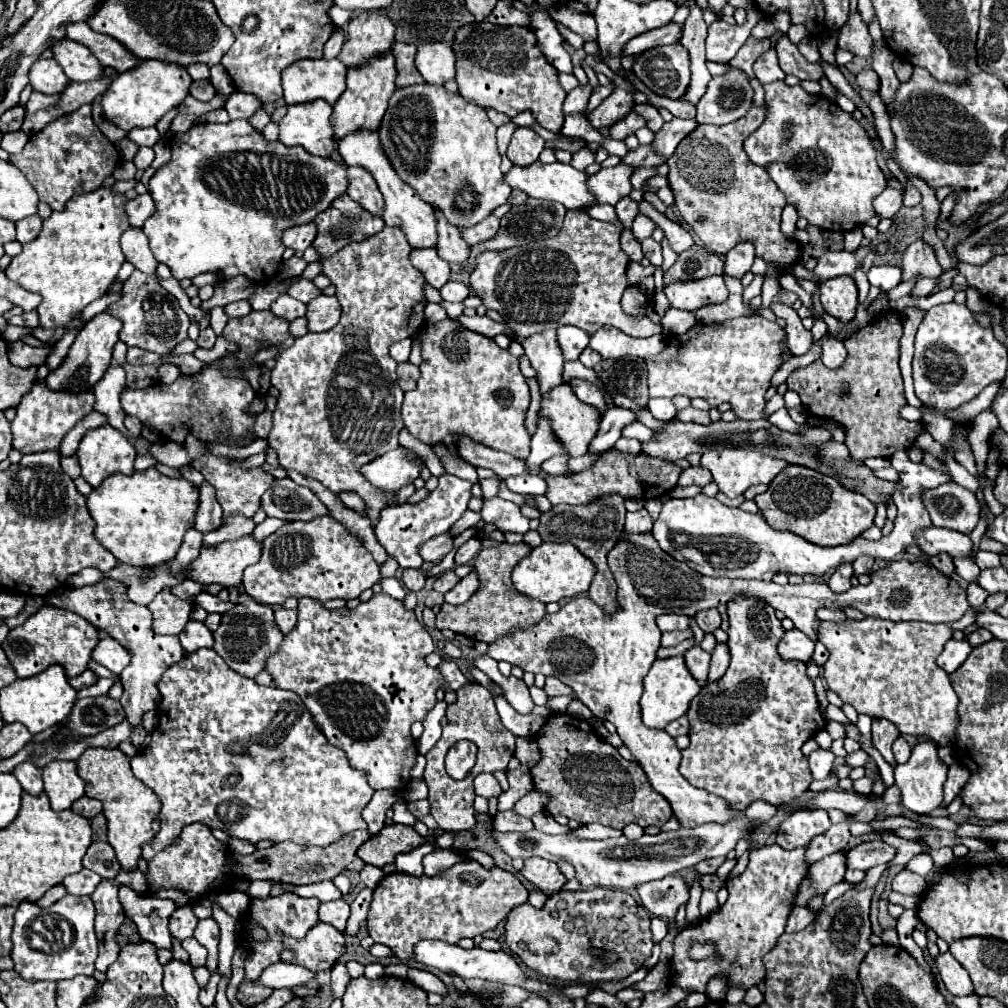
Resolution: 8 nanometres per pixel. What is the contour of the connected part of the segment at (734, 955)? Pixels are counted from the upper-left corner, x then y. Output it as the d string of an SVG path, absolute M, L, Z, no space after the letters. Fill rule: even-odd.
M777 843L765 845L755 855L751 855L745 873L727 881L729 899L719 907L719 913L705 917L697 927L683 929L675 939L675 955L671 957L671 985L679 985L683 989L693 989L705 993L705 985L709 977L717 973L727 973L729 983L741 983L745 989L757 985L763 979L763 955L775 947L777 937L785 931L787 917L793 909L793 895L809 869L805 861L807 847L797 847L787 851ZM711 939L717 943L717 955L703 961L691 961L687 957L689 943Z

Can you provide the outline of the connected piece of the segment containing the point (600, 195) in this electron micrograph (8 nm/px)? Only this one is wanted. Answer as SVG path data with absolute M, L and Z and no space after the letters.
M619 163L617 167L611 167L611 169L601 169L587 177L587 189L595 197L597 203L615 205L621 197L629 195L631 173L633 173L633 169L623 163Z

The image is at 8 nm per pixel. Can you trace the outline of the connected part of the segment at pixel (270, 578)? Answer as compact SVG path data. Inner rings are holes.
M321 515L311 521L291 521L265 537L259 563L245 569L243 589L259 603L283 605L287 597L313 597L319 601L335 597L355 599L379 579L379 565L371 553L339 521Z

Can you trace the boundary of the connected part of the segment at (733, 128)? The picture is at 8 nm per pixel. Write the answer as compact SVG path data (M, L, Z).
M755 107L735 123L727 125L697 125L675 149L669 165L669 187L675 197L675 207L683 219L699 235L707 251L725 255L735 243L751 239L755 253L765 261L775 261L785 271L801 257L799 243L785 239L779 231L781 211L785 207L783 193L775 187L763 167L749 161L743 151L743 141L763 123L765 107Z

